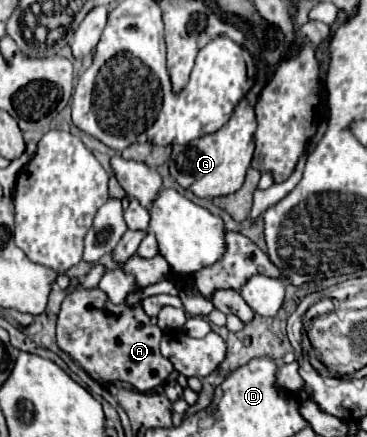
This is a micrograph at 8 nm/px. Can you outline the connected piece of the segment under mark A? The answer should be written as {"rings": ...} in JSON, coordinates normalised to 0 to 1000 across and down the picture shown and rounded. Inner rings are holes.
{"rings":[[[213,652],[180,675],[158,716],[153,771],[158,794],[272,881],[332,872],[398,899],[441,881],[474,849],[469,831],[436,812],[441,753],[409,739],[387,698],[311,698],[267,657],[229,661]]]}

